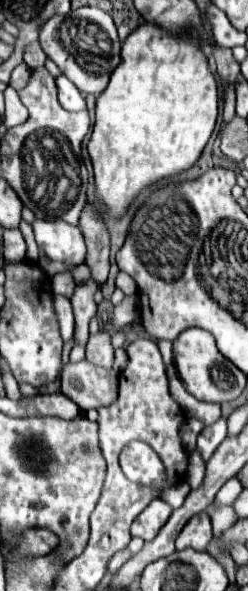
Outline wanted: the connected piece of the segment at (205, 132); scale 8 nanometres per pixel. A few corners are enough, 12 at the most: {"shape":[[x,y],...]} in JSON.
{"shape":[[122,44],[88,154],[110,218],[192,168],[218,116],[206,54]]}

